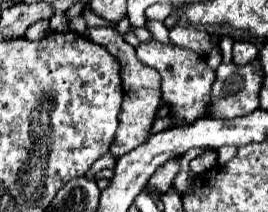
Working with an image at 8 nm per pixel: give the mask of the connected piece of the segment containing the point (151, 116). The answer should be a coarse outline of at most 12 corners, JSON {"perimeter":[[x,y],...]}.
{"perimeter":[[114,27],[84,37],[122,65],[124,101],[110,153],[122,157],[150,137],[160,77]]}

